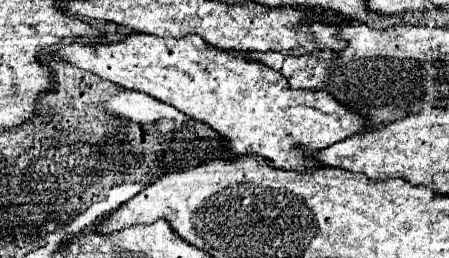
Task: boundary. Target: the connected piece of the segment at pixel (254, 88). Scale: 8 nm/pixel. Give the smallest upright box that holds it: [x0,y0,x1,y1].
[55,33,367,169]

